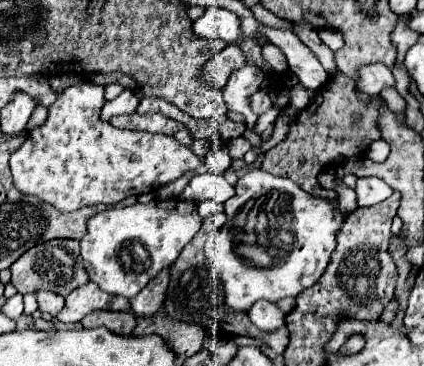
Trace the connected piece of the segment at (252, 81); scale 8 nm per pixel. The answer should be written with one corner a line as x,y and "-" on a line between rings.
243,65
239,69
235,69
225,85
223,97
227,103
227,109
231,111
239,111
245,117
247,129
255,129
255,113
249,107
249,95
253,95
255,91
259,91
263,79
263,71
255,65

